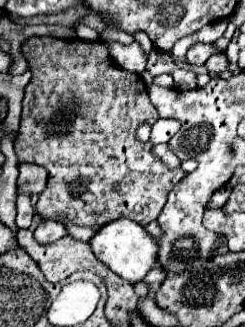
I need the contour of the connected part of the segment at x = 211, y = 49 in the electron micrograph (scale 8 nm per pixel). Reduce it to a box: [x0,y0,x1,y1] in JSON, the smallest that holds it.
[187,45,225,65]

